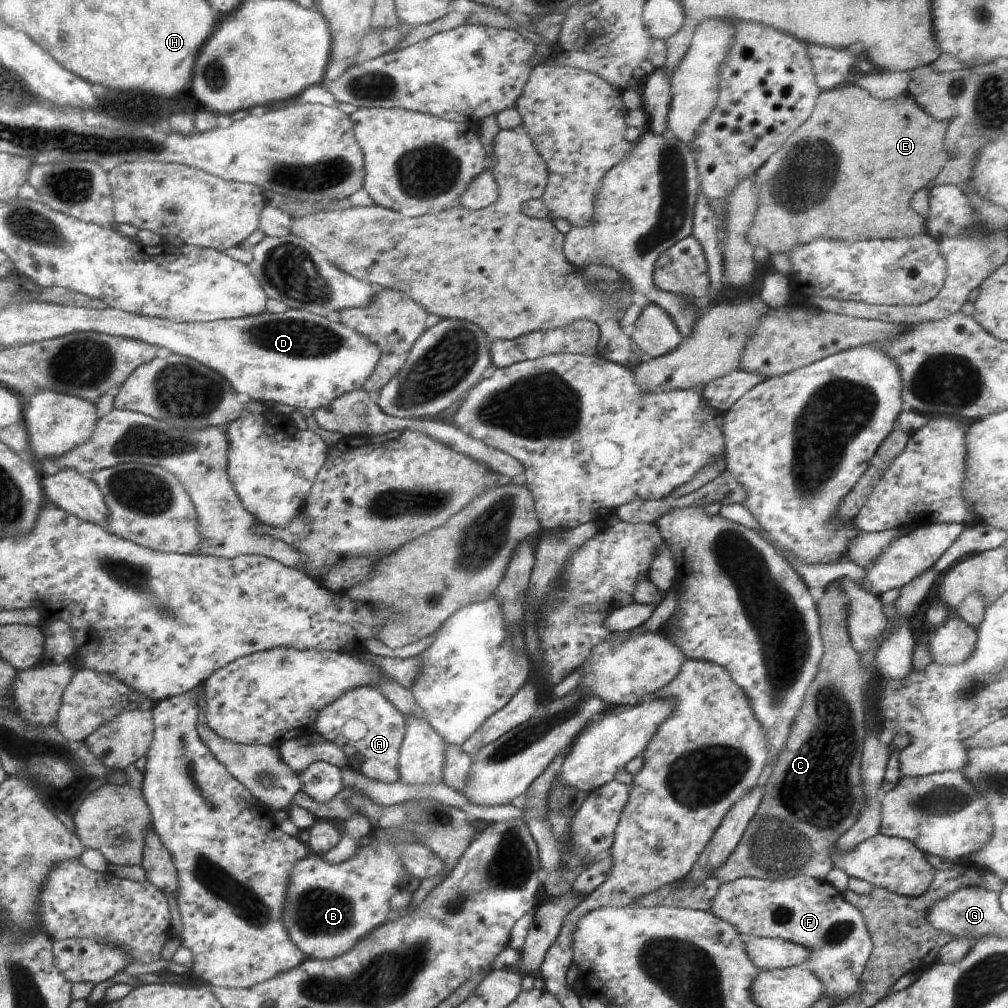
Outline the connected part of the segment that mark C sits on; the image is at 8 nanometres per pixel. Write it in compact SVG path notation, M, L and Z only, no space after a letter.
M838 581L826 587L824 596L817 603L821 628L820 637L823 641L823 654L818 662L818 671L814 680L807 687L802 706L790 726L790 736L782 746L776 762L771 766L772 774L766 784L766 802L758 808L758 818L750 822L741 844L734 850L728 861L714 877L720 882L733 882L741 877L782 880L798 875L825 880L833 869L830 859L832 846L858 820L860 810L866 806L866 792L860 774L861 757L865 742L865 704L863 692L865 683L870 678L870 672L862 666L860 653L854 650L848 636L848 596L840 590Z

